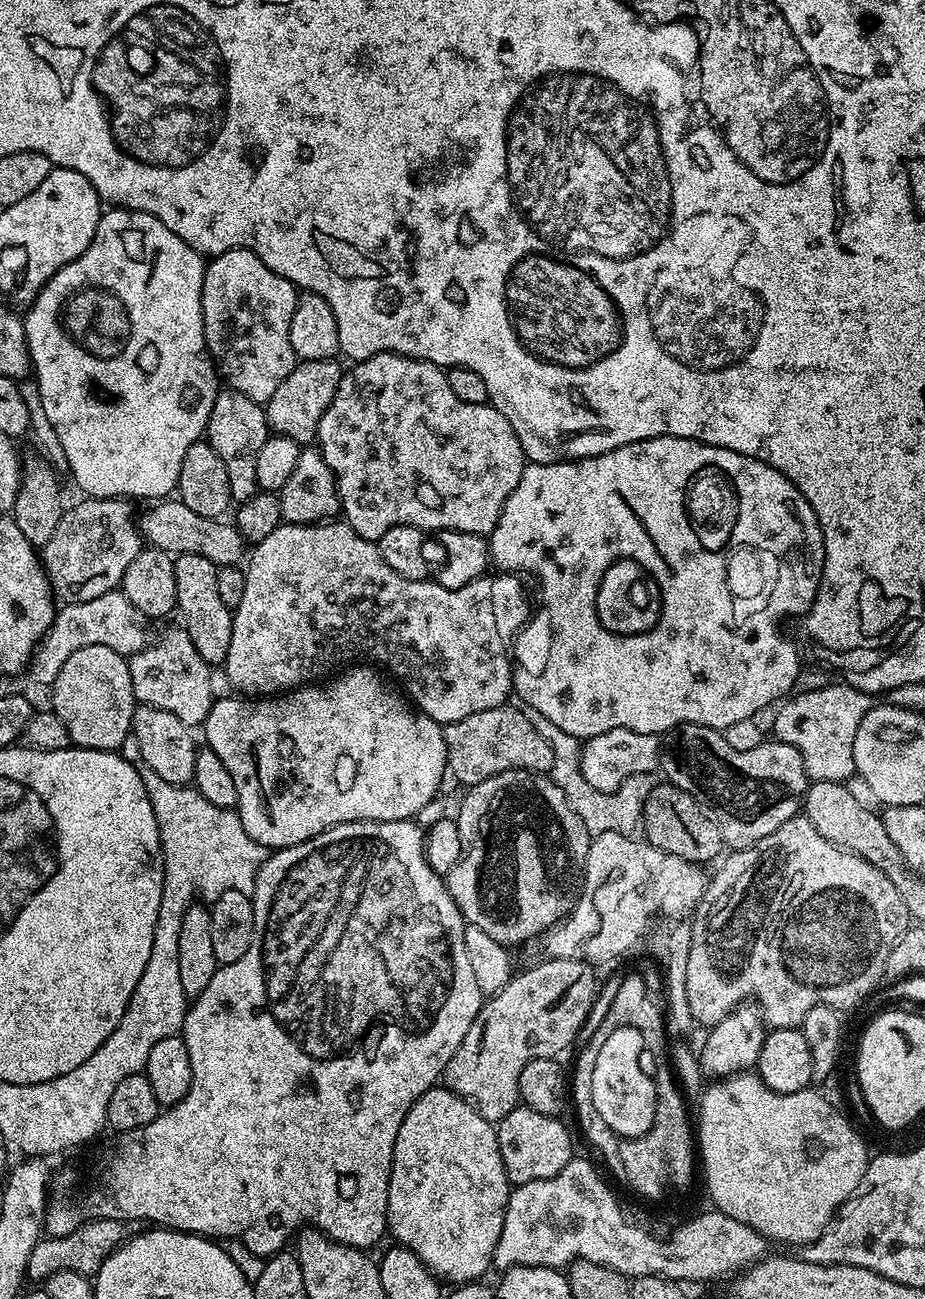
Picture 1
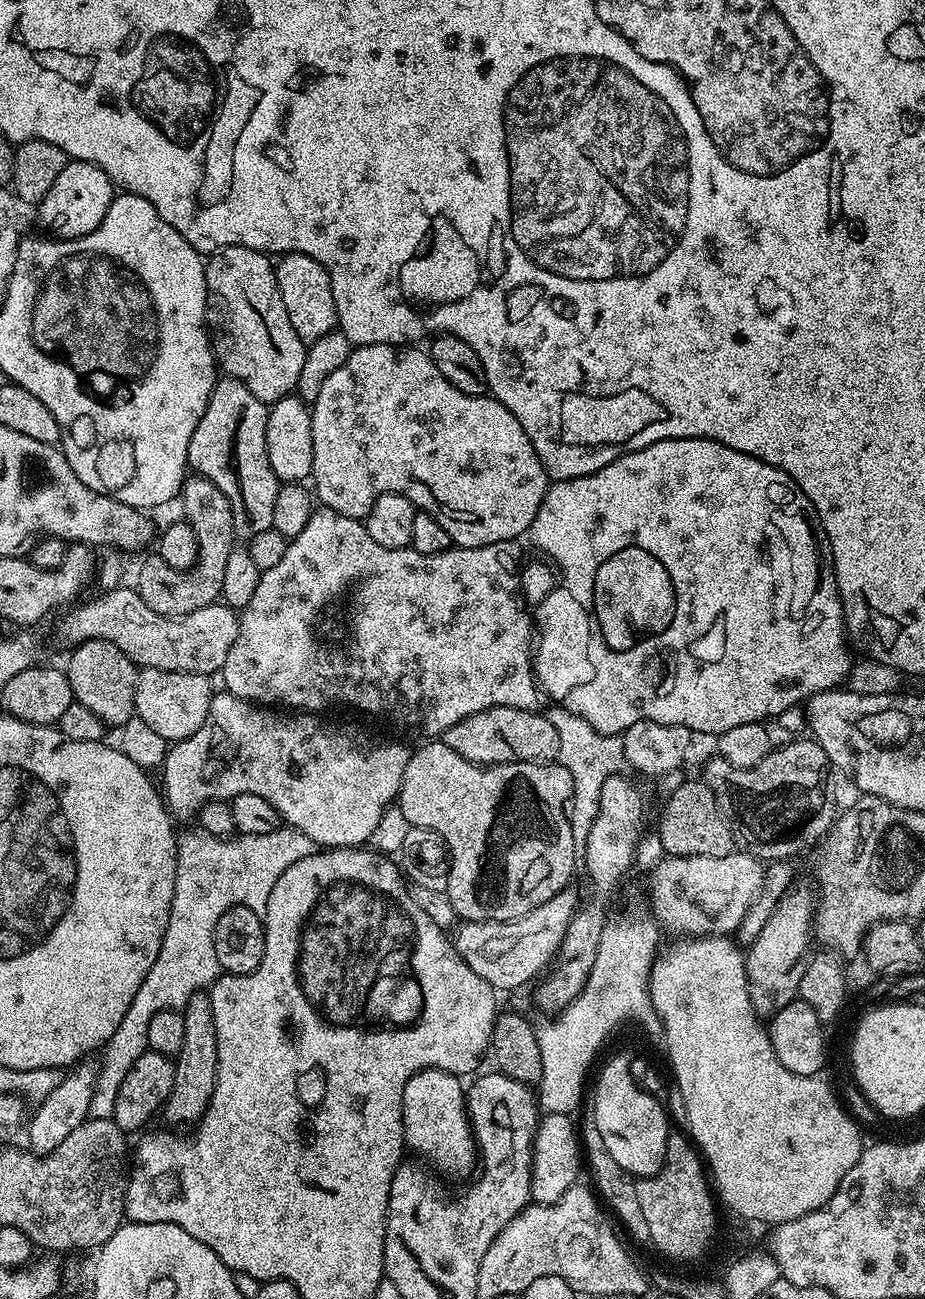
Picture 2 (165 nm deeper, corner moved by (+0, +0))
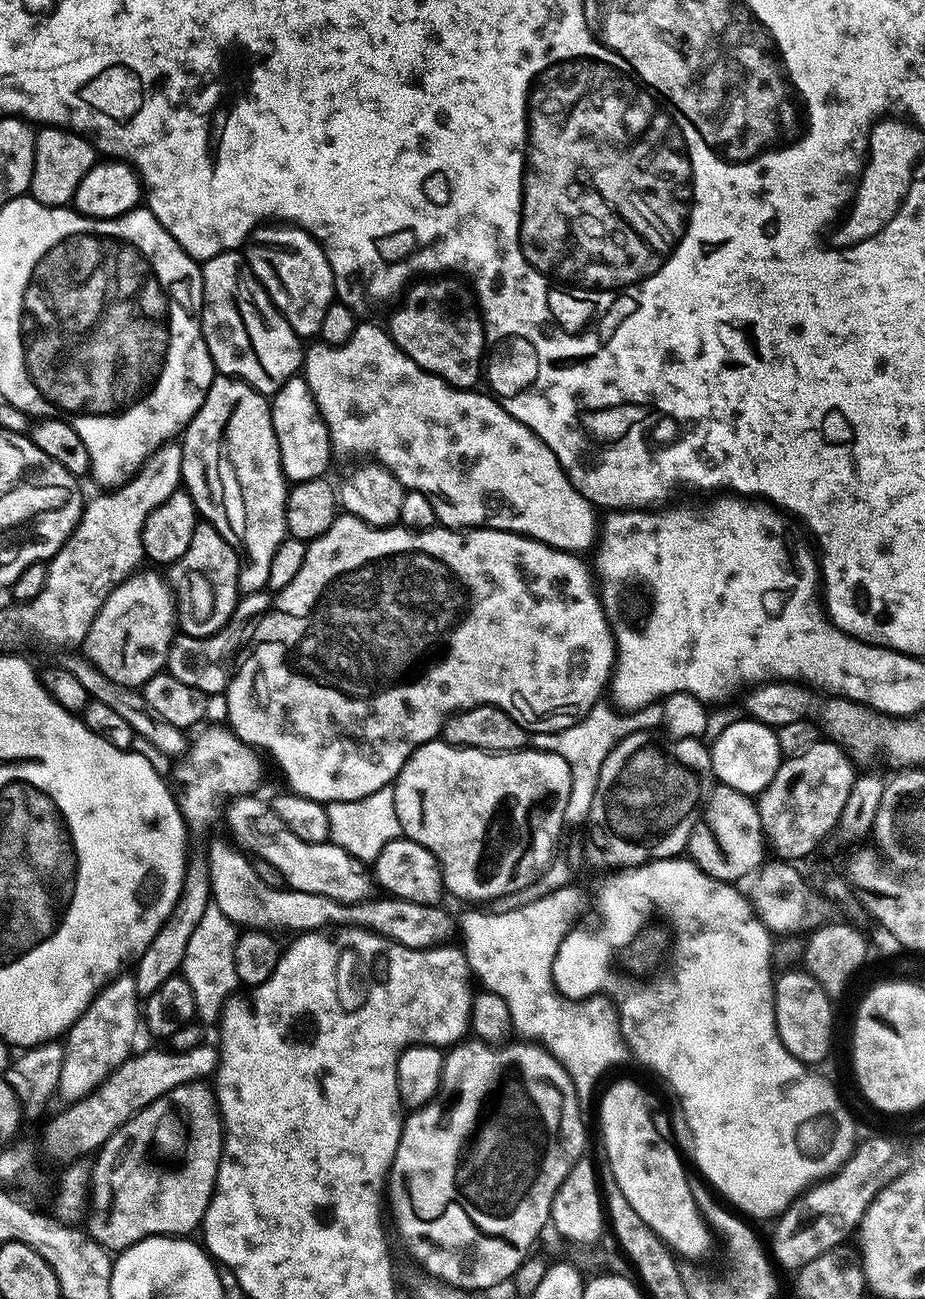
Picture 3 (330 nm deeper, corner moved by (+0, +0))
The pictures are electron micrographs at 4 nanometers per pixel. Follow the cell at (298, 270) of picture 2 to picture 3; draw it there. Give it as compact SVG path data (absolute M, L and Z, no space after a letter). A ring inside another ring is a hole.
M261 226L248 237L246 244L244 259L286 322L301 338L319 337L322 318L326 318L326 310L336 300L334 274L320 243L295 226Z

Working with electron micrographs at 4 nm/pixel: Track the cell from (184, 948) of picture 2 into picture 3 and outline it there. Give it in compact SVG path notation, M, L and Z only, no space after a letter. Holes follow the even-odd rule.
M213 902L209 904L206 914L202 914L202 922L198 922L194 934L190 934L190 942L186 942L182 975L186 982L190 982L190 990L194 990L196 1014L201 1025L215 1025L228 997L241 987L238 974L234 970L237 935L237 925L233 924L230 918L226 918L226 914L222 914L222 910L218 910L218 906Z

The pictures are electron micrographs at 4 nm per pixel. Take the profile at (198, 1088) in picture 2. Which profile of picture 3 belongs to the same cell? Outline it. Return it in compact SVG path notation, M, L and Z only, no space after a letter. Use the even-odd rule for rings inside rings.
M204 1082L183 1084L174 1090L170 1090L165 1096L159 1096L157 1100L145 1106L141 1112L135 1112L95 1153L94 1161L96 1160L96 1165L93 1163L90 1168L90 1208L93 1213L97 1212L97 1216L94 1217L95 1215L93 1215L87 1221L87 1224L89 1224L86 1224L86 1231L105 1250L113 1254L119 1254L130 1247L131 1244L137 1244L147 1236L179 1236L184 1238L192 1234L195 1228L197 1231L203 1225L204 1215L210 1206L212 1191L216 1188L220 1156L224 1152L224 1126L220 1119L220 1110L216 1107L216 1094L209 1085L208 1088L206 1085L207 1083Z

